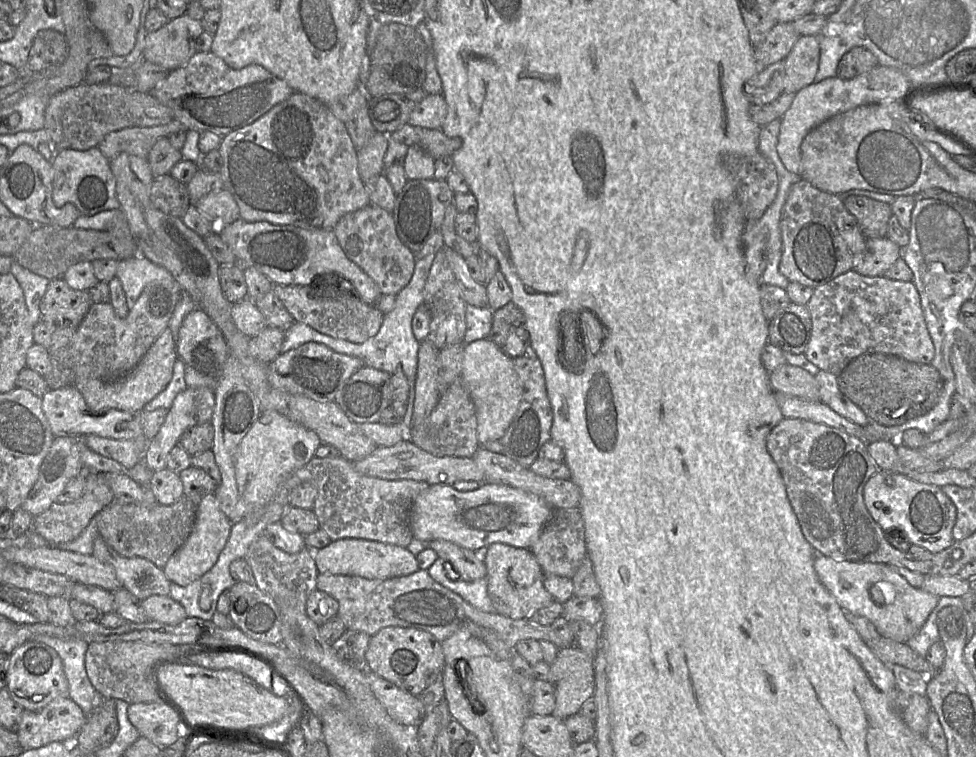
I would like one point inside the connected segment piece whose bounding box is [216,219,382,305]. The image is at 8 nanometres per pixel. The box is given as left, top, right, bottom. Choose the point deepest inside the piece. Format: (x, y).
(287, 255)

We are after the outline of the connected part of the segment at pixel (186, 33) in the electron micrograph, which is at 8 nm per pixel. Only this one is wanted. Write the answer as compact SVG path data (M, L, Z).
M186 13L169 20L162 28L148 32L143 50L143 60L171 72L191 59L197 52L195 39L204 31L200 21Z

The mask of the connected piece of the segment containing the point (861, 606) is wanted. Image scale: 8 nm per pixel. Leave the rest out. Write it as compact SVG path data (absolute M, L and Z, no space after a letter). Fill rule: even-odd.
M816 554L814 569L820 582L846 613L867 618L882 636L895 642L907 643L920 630L939 601L939 597L910 585L884 563L838 561Z

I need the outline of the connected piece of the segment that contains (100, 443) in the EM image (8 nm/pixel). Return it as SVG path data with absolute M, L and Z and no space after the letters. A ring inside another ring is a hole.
M85 435L82 439L90 450L117 461L127 470L139 463L139 451L133 440L104 438L97 435Z

